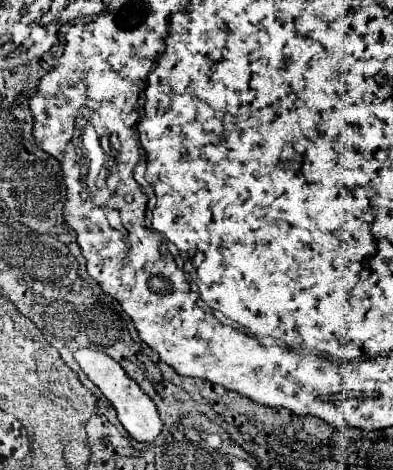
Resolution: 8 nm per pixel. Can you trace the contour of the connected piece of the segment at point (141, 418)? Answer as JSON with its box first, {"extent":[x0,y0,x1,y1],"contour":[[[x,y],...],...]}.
{"extent":[74,348,162,442],"contour":[[[80,348],[74,354],[76,362],[84,370],[84,374],[100,388],[100,392],[110,400],[114,406],[120,424],[126,428],[126,432],[136,440],[136,442],[152,442],[160,432],[162,432],[162,420],[158,416],[158,410],[154,402],[140,390],[140,386],[122,370],[116,360],[112,360],[108,354],[100,350],[90,350],[90,348]]]}

